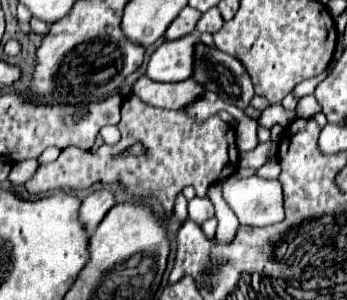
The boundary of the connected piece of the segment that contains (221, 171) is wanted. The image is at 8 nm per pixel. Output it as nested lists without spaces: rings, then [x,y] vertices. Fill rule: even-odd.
[[[128,95],[122,101],[122,119],[118,123],[120,141],[116,145],[102,145],[96,151],[64,149],[60,157],[48,165],[40,165],[38,173],[26,181],[26,189],[32,195],[46,191],[76,191],[94,183],[120,183],[136,197],[154,195],[162,205],[166,217],[170,217],[178,191],[186,185],[196,189],[198,197],[206,195],[210,183],[230,177],[238,163],[234,131],[218,115],[208,117],[204,123],[196,123],[182,111],[168,111],[150,107],[138,95]],[[142,143],[144,155],[126,155],[126,149]]]

